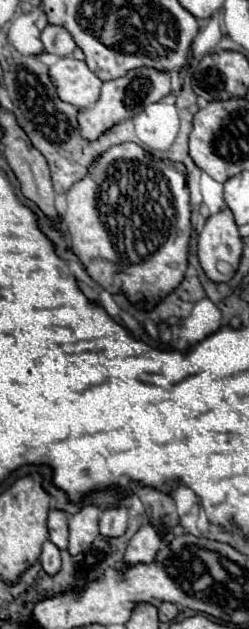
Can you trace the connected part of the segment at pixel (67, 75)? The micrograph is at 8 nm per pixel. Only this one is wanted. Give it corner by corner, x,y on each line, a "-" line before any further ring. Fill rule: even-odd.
61,57
55,65
49,67
49,79
55,83
57,95
61,101
75,105
77,109
85,109
89,105
93,105
99,97
99,89
101,89
101,79
87,67
85,61
77,61
75,57

